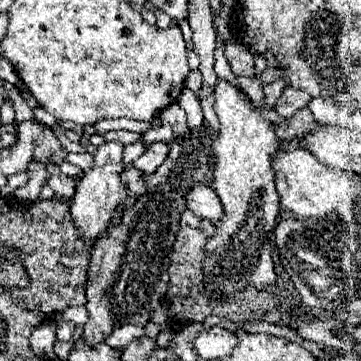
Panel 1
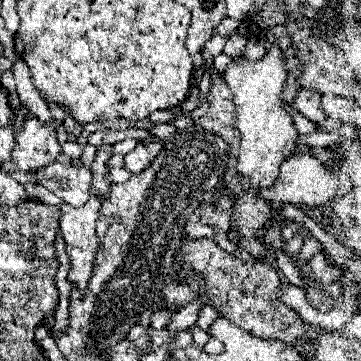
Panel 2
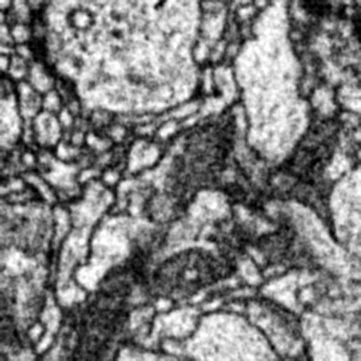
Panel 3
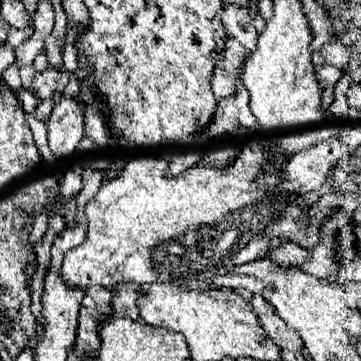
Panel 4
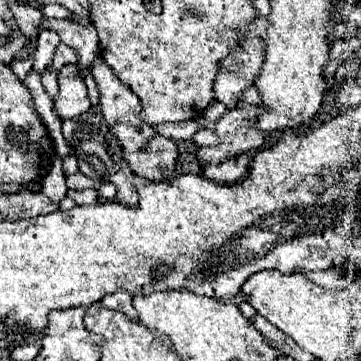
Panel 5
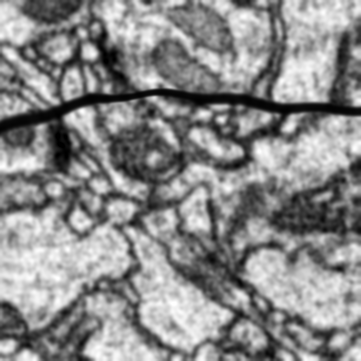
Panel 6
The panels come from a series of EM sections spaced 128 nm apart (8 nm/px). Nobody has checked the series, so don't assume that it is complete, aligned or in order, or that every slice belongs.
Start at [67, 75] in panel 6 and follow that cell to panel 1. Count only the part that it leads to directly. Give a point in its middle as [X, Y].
[37, 142]

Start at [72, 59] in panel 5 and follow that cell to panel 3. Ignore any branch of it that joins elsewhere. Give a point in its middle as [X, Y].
[18, 71]

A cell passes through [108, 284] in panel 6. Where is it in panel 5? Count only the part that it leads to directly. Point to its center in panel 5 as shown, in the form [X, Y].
[120, 301]

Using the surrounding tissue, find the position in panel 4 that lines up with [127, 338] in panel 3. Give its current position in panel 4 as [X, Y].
[124, 328]

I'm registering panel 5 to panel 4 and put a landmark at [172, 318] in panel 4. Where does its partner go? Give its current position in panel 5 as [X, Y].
[176, 332]

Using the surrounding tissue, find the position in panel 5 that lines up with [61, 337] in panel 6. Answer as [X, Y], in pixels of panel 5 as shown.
[61, 342]

